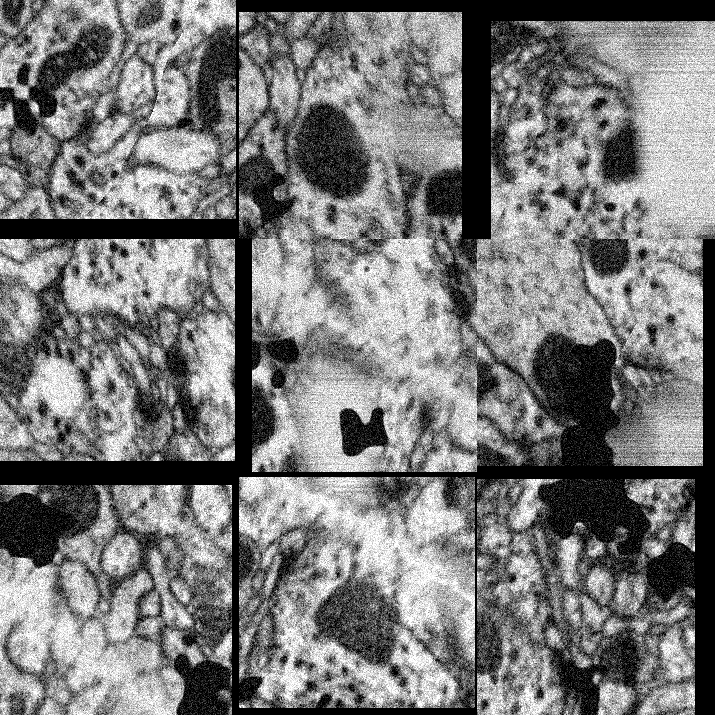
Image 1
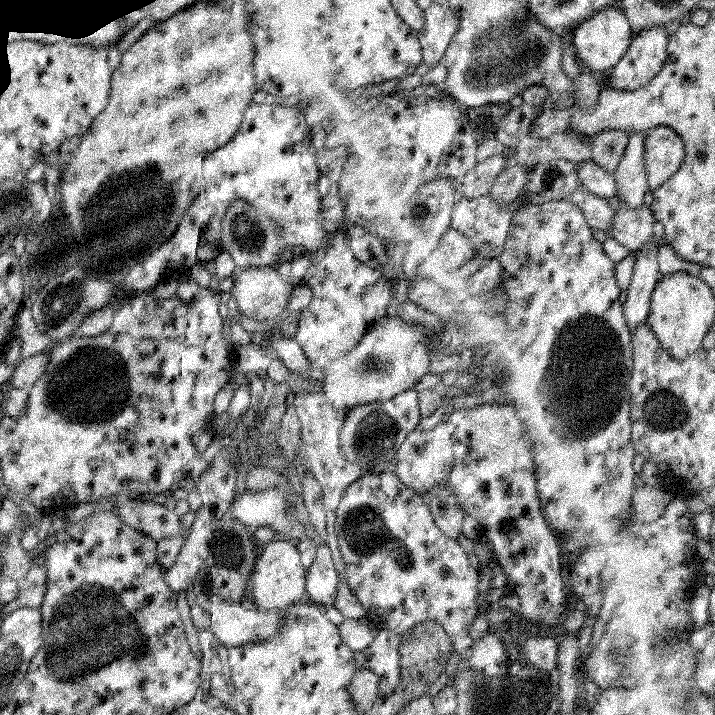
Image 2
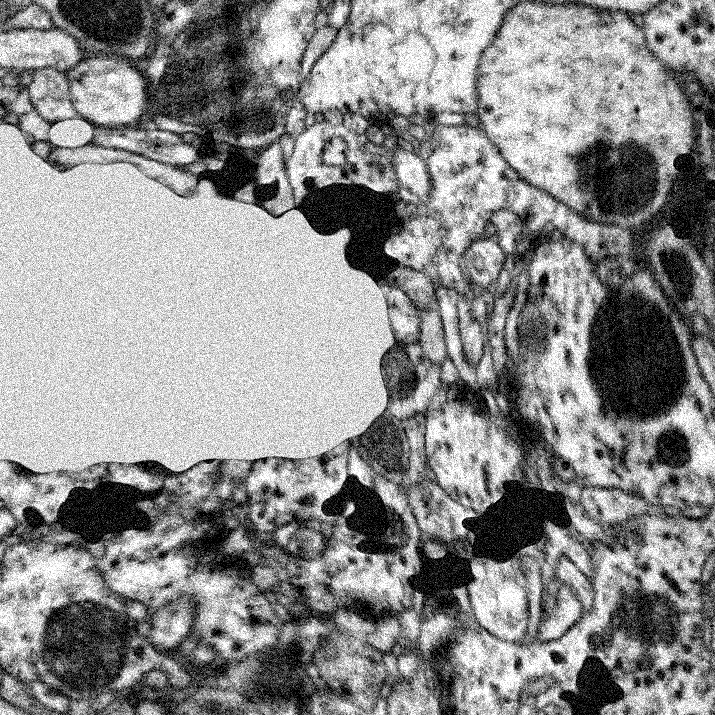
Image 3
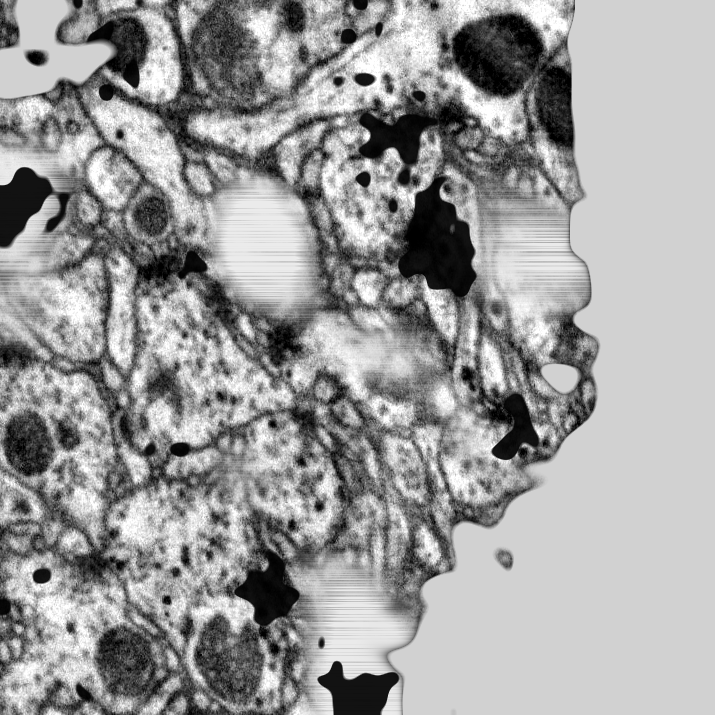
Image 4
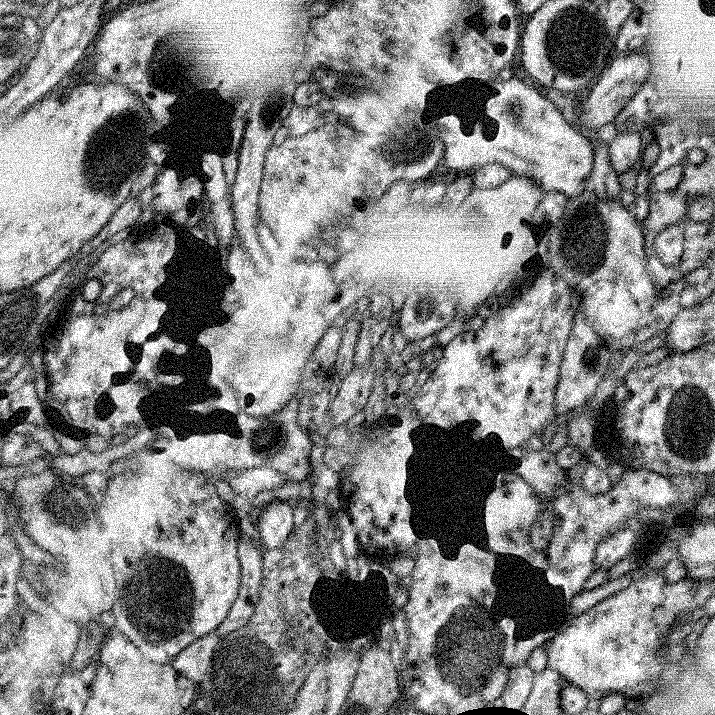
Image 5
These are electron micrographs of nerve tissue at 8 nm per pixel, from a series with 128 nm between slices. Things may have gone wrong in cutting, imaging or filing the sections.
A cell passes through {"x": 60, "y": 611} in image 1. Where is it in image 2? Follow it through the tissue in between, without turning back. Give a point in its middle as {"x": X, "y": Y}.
{"x": 630, "y": 181}

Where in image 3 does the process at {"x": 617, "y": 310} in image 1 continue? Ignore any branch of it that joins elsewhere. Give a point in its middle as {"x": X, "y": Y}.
{"x": 707, "y": 27}

